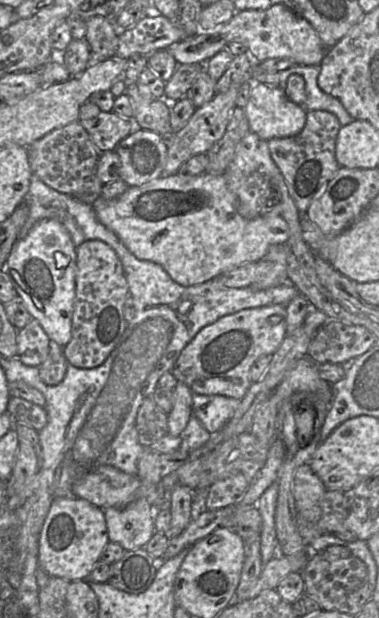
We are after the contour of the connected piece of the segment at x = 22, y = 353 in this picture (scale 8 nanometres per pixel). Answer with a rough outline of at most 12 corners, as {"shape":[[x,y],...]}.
{"shape":[[35,318],[17,331],[17,358],[38,367],[50,338]]}

